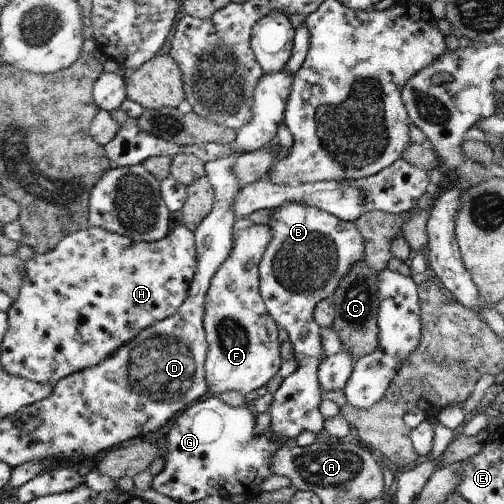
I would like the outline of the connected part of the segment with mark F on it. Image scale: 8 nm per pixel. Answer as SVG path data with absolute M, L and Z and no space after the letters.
M249 217L237 219L233 226L233 250L217 270L209 286L203 316L206 340L209 344L205 360L205 379L210 386L210 392L214 395L218 396L226 391L238 391L248 396L249 393L254 393L256 388L264 386L270 378L276 376L278 370L281 370L280 364L283 362L280 360L277 322L265 306L260 289L260 264L270 242L272 242L272 228L268 224L252 222Z

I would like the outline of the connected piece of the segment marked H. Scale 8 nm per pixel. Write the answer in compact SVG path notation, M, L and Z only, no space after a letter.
M184 224L175 227L172 232L168 233L160 241L152 241L151 243L134 242L124 235L106 231L102 227L92 226L66 235L51 252L35 254L33 258L25 262L25 275L18 298L14 299L11 308L6 312L9 315L9 328L5 334L1 365L11 375L39 383L52 384L60 381L61 378L68 377L69 374L95 367L100 361L104 361L106 357L112 356L122 345L132 341L141 330L177 313L177 310L181 308L188 296L192 276L196 276L196 251L195 234L190 227L186 227Z

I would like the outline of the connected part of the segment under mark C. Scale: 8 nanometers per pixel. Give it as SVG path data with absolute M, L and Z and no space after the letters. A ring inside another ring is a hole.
M364 259L358 261L342 278L337 292L332 296L335 319L330 328L339 334L343 344L342 351L348 351L354 357L373 353L380 342L380 328L377 325L380 305L377 294L379 284L377 272L370 268Z

